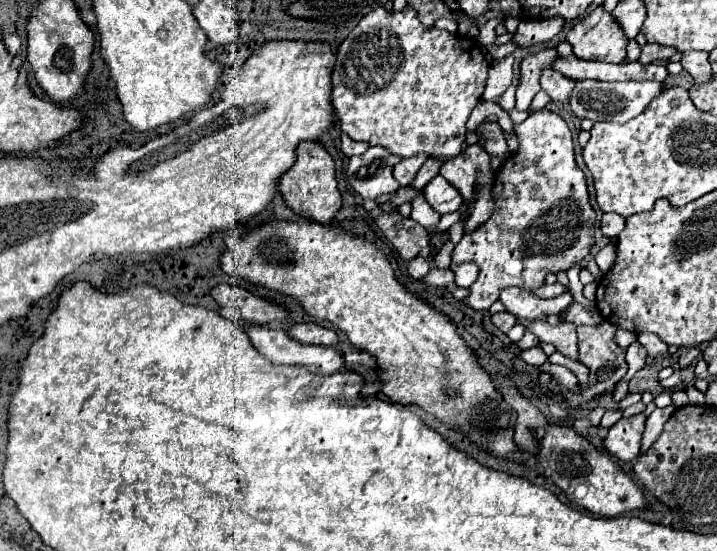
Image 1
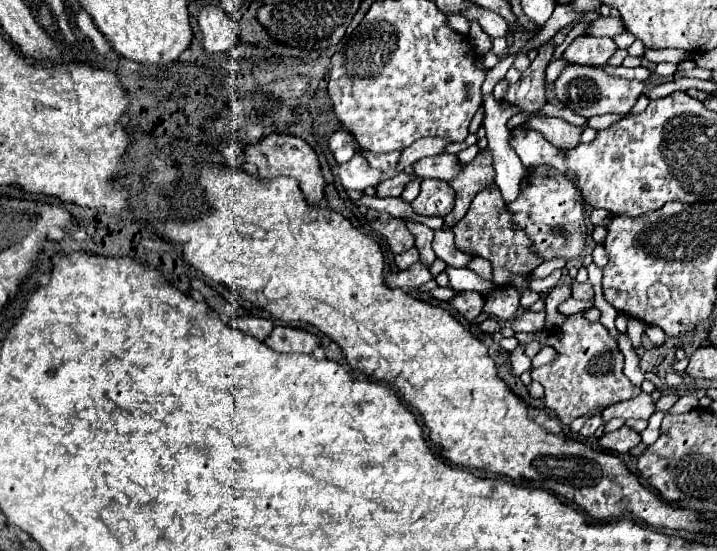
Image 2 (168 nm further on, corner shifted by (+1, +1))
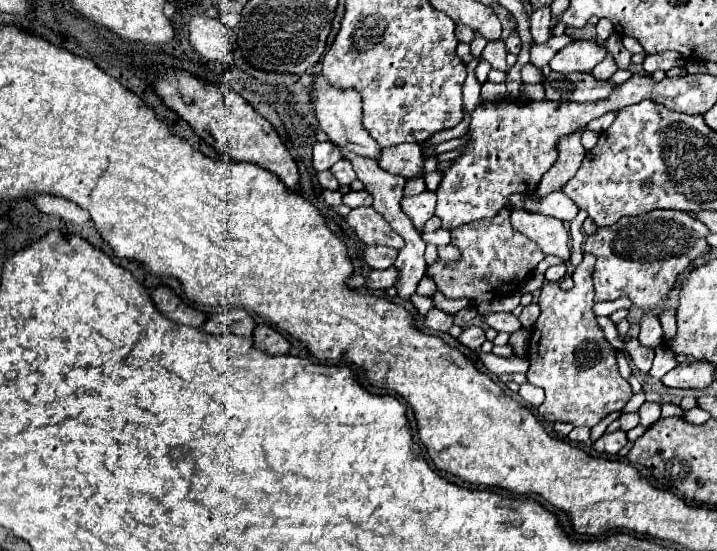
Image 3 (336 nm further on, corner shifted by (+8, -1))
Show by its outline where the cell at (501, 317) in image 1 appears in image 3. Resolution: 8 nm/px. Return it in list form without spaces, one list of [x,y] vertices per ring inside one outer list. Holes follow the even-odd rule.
[[[468,326],[468,328],[458,336],[458,340],[460,340],[460,344],[468,346],[470,350],[478,350],[480,344],[486,340],[486,336],[484,336],[484,330],[482,330],[480,326]]]

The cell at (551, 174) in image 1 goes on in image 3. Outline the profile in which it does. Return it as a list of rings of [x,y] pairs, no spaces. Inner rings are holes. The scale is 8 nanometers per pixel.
[[[432,308],[432,310],[426,314],[424,324],[426,324],[426,328],[438,330],[438,332],[448,332],[450,326],[454,324],[454,316],[452,316],[452,314],[446,314],[446,312],[440,310],[440,308]]]

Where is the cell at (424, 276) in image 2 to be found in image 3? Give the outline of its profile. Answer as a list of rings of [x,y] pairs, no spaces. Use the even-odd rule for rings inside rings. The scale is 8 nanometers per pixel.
[[[390,266],[388,270],[372,270],[370,272],[370,282],[368,282],[368,288],[374,288],[374,290],[388,290],[390,286],[396,284],[396,278],[398,278],[398,272],[394,266]]]

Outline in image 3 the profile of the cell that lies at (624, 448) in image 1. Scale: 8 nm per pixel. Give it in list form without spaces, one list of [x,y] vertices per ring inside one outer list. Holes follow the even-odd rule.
[[[616,430],[612,434],[604,434],[594,442],[596,452],[606,452],[606,454],[618,454],[620,448],[628,442],[624,430]]]

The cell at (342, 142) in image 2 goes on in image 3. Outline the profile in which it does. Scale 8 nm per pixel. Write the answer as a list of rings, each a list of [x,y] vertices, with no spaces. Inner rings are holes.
[[[324,140],[324,142],[316,142],[314,144],[314,158],[312,158],[312,164],[318,172],[322,170],[330,170],[332,164],[336,164],[338,160],[342,160],[342,152],[336,144],[332,144],[330,140]]]

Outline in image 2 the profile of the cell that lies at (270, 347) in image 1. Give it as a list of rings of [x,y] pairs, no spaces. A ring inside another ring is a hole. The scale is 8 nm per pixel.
[[[237,316],[229,324],[243,334],[255,336],[257,340],[265,340],[269,332],[273,330],[273,322],[269,322],[267,318],[259,318],[259,316]]]

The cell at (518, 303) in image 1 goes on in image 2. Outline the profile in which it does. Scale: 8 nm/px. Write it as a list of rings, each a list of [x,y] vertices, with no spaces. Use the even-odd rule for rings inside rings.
[[[471,258],[471,262],[467,264],[477,276],[489,280],[491,278],[491,262],[485,260],[485,258]]]

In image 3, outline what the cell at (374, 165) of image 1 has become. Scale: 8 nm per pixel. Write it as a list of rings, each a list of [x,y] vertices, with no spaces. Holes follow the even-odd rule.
[[[340,160],[340,162],[336,162],[336,164],[330,168],[330,172],[334,174],[334,178],[336,178],[342,186],[344,186],[344,184],[348,186],[350,182],[356,180],[356,172],[354,172],[350,160]]]

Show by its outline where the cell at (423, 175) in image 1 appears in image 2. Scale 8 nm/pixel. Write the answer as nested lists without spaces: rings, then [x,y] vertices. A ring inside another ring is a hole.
[[[401,172],[401,174],[397,174],[395,178],[381,182],[381,184],[375,188],[375,196],[377,196],[377,198],[401,196],[401,192],[403,192],[403,188],[405,188],[405,184],[407,184],[409,180],[413,180],[413,178],[415,178],[415,174],[405,174],[405,172]]]

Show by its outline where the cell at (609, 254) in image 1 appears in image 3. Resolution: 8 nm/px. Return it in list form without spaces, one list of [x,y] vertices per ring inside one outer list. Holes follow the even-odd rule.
[[[584,254],[582,264],[574,270],[574,288],[564,292],[552,282],[546,282],[538,300],[542,314],[532,330],[528,348],[530,368],[526,376],[530,384],[546,392],[544,404],[538,406],[538,416],[552,424],[568,422],[572,426],[592,428],[606,414],[622,410],[634,396],[630,384],[618,372],[614,346],[604,338],[592,312],[594,264],[596,256]]]

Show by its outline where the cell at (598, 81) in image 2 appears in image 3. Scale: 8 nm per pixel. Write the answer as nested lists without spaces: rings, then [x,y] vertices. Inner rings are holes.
[[[550,72],[544,80],[544,88],[546,98],[554,102],[600,102],[618,86],[606,80],[596,80],[590,72]]]

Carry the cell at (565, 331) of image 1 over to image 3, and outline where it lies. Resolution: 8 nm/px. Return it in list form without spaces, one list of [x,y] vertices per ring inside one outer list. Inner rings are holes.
[[[498,312],[498,314],[484,314],[486,322],[490,328],[494,328],[496,332],[518,332],[522,330],[522,324],[520,320],[514,316],[514,314],[506,314],[506,312]]]

